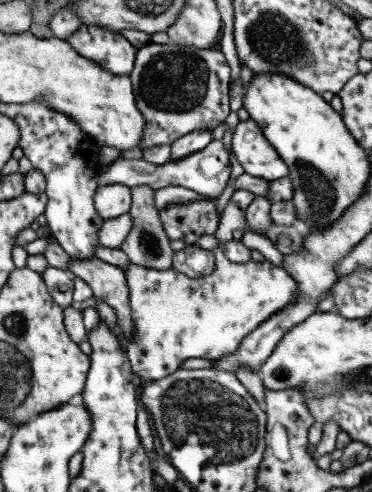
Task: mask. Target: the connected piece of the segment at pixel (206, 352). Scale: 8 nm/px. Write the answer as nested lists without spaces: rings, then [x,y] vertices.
[[[231,199],[226,204],[218,228],[214,235],[220,241],[214,253],[214,270],[212,274],[189,279],[183,272],[174,269],[161,271],[146,268],[134,263],[124,270],[130,300],[130,310],[134,318],[133,340],[127,344],[126,354],[132,364],[132,371],[139,374],[145,381],[162,380],[170,373],[181,368],[182,363],[188,358],[206,358],[206,360],[219,359],[228,353],[234,353],[242,340],[254,331],[262,322],[270,319],[274,313],[290,306],[292,301],[298,299],[300,290],[296,280],[278,265],[270,261],[248,262],[238,264],[226,258],[223,253],[223,244],[232,240],[236,230],[247,230],[245,210],[239,208]]]

